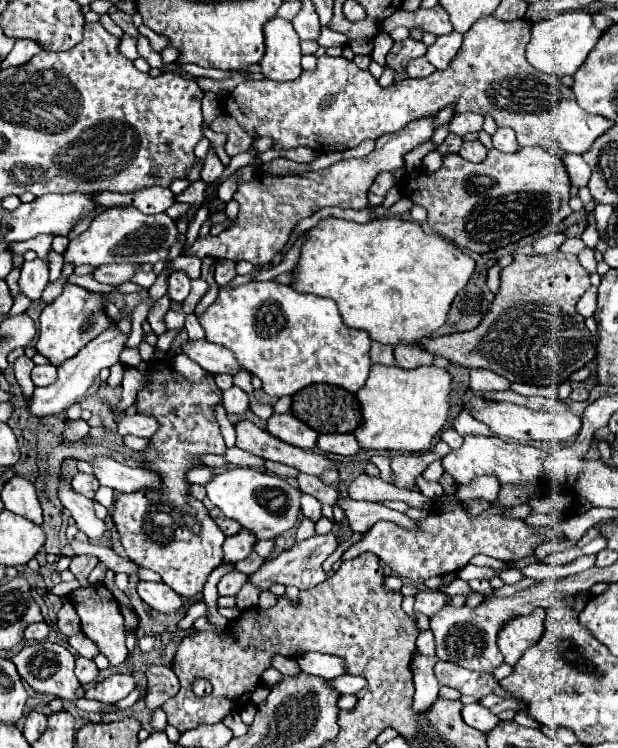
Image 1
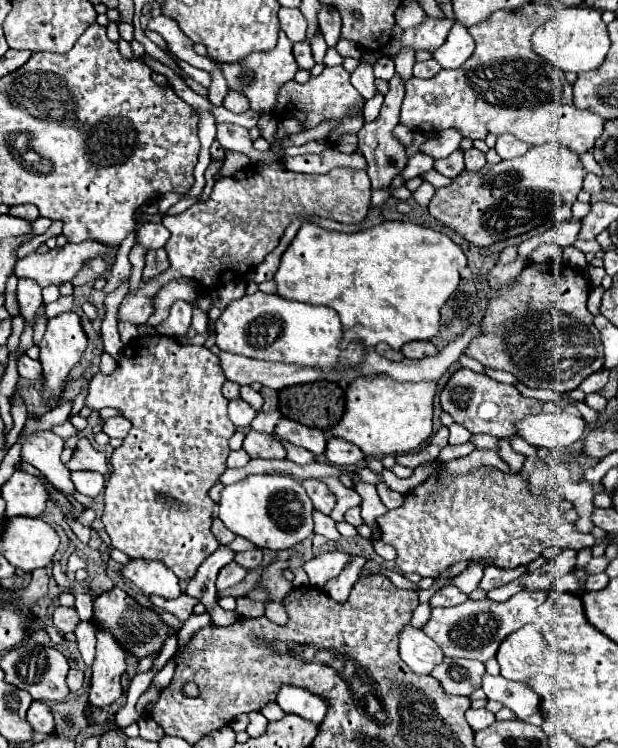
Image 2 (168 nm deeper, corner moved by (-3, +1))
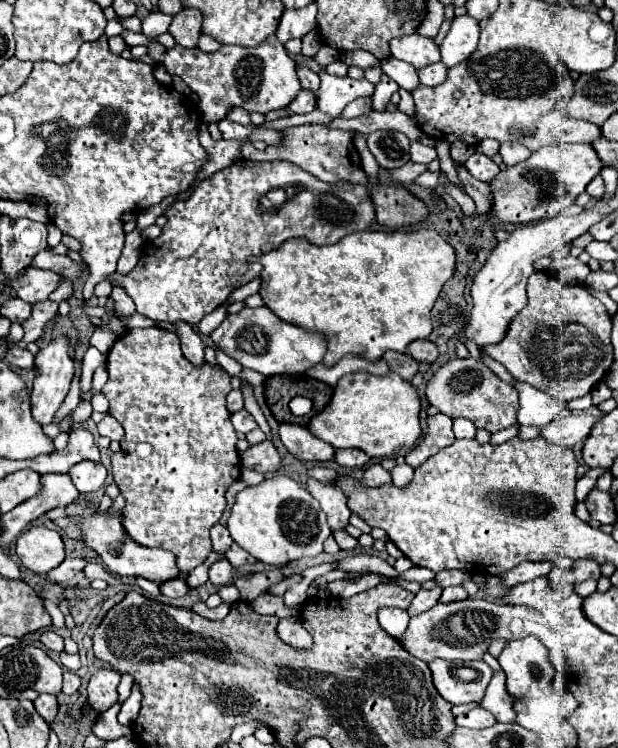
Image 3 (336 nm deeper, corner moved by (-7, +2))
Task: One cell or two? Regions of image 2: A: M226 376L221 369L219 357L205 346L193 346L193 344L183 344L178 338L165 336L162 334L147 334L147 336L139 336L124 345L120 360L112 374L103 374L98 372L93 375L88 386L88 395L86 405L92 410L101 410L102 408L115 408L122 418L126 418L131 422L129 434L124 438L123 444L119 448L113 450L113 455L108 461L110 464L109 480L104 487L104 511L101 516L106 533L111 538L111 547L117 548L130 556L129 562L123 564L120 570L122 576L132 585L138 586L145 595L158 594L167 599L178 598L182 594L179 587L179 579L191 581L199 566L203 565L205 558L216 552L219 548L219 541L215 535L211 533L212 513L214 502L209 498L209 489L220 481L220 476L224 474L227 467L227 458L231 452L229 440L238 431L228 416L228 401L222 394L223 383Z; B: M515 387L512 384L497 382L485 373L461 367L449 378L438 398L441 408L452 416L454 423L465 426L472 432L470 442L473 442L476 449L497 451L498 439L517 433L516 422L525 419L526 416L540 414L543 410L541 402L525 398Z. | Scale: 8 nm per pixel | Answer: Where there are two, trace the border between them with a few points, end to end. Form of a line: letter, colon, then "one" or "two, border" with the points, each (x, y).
A: two, border (130, 558), (158, 559), (179, 578)
B: two, border (472, 434), (488, 433), (497, 439)

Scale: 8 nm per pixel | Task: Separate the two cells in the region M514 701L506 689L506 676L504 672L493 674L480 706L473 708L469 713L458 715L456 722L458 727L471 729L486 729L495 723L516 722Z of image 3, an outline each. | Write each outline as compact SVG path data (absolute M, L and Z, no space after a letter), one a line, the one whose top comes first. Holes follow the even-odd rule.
M504 672L493 674L480 707L490 711L495 716L495 720L501 723L516 722L516 711L514 711L514 701L506 689L506 676Z
M476 707L469 711L469 713L465 713L462 715L458 715L456 717L456 722L458 727L466 727L471 729L486 729L486 727L491 727L498 723L495 720L495 716L490 711L483 709L483 707Z

